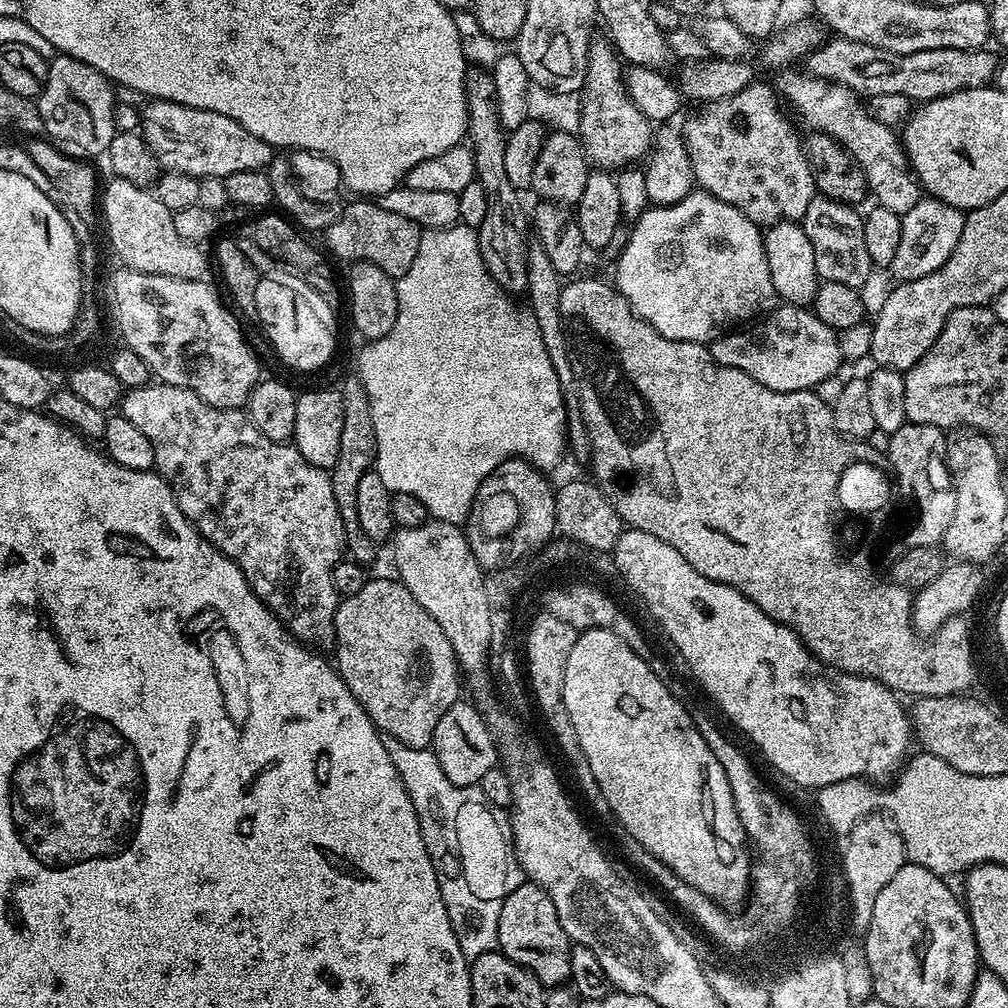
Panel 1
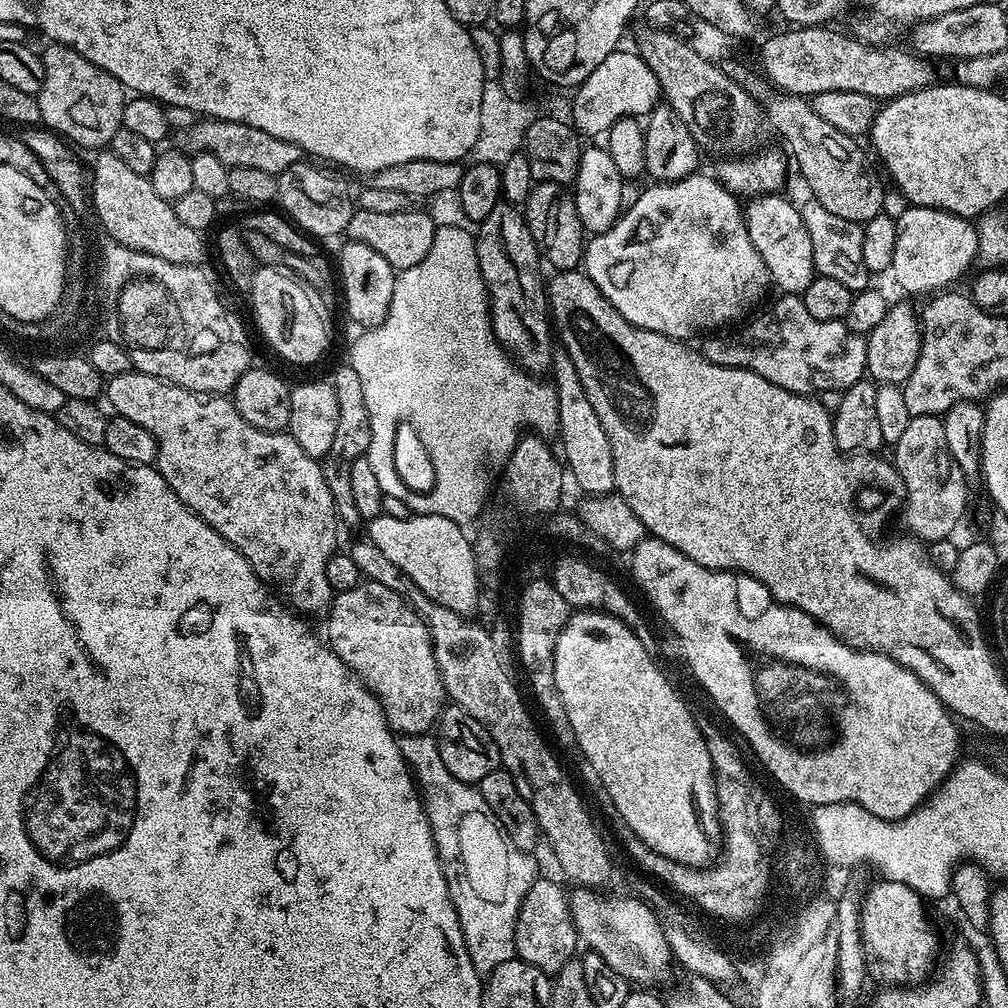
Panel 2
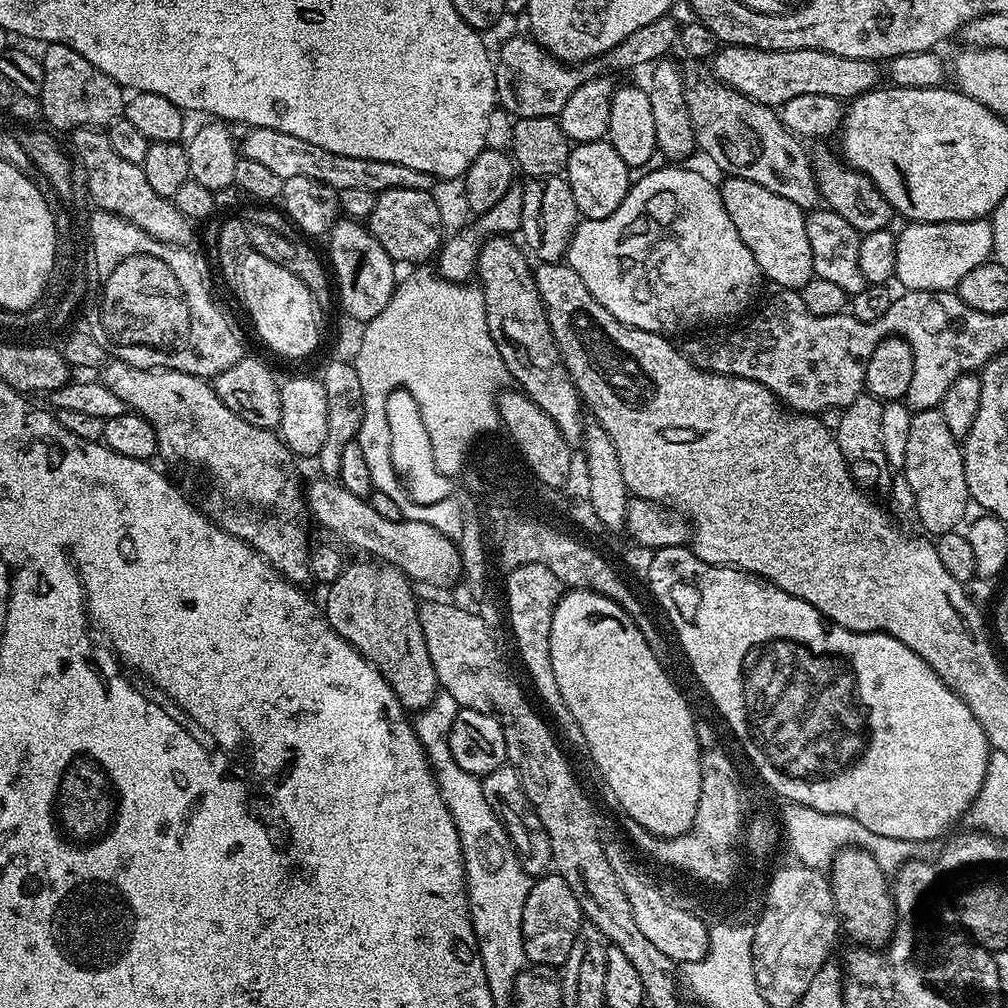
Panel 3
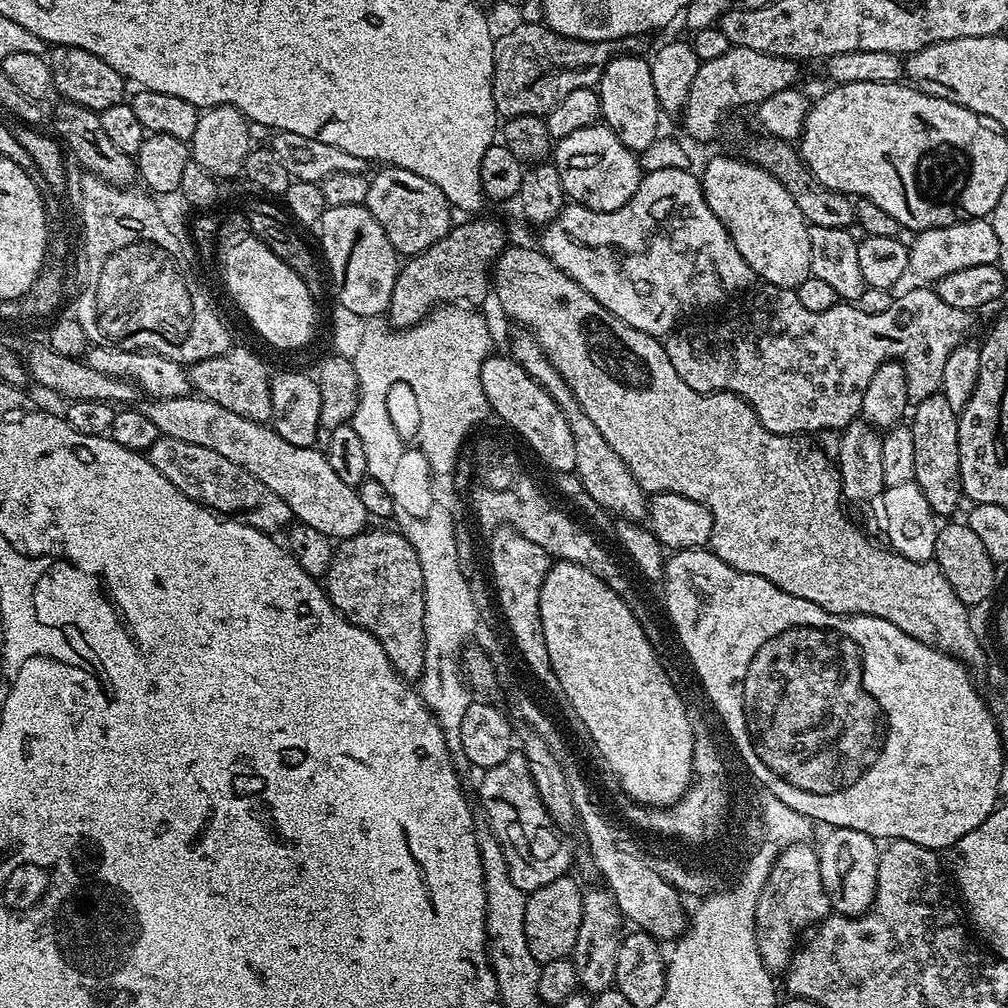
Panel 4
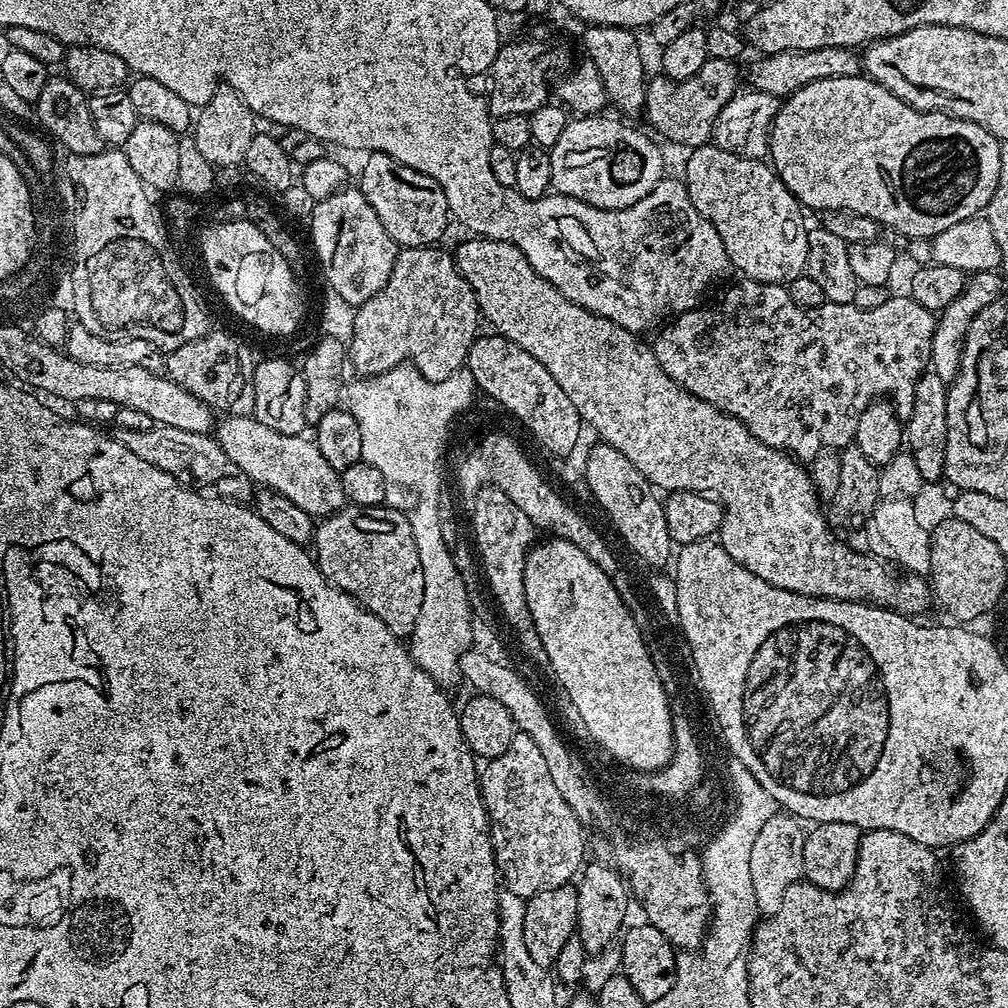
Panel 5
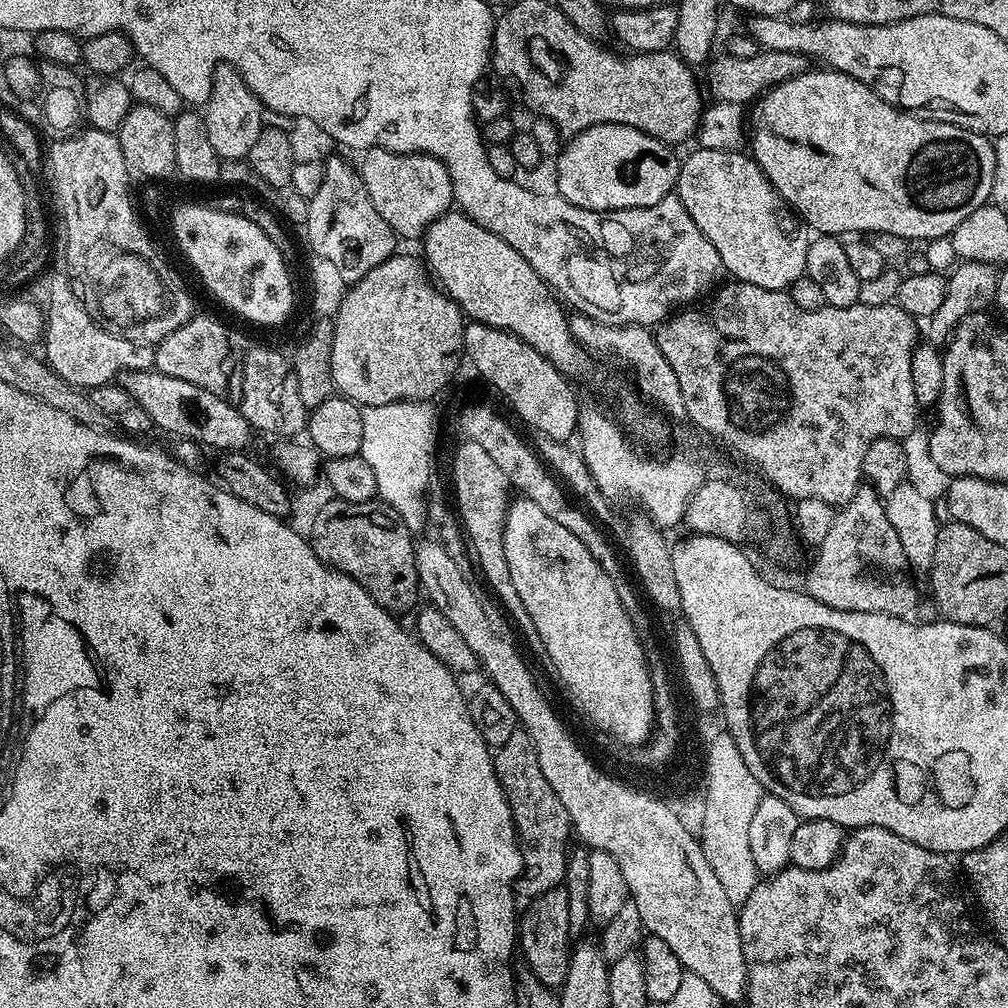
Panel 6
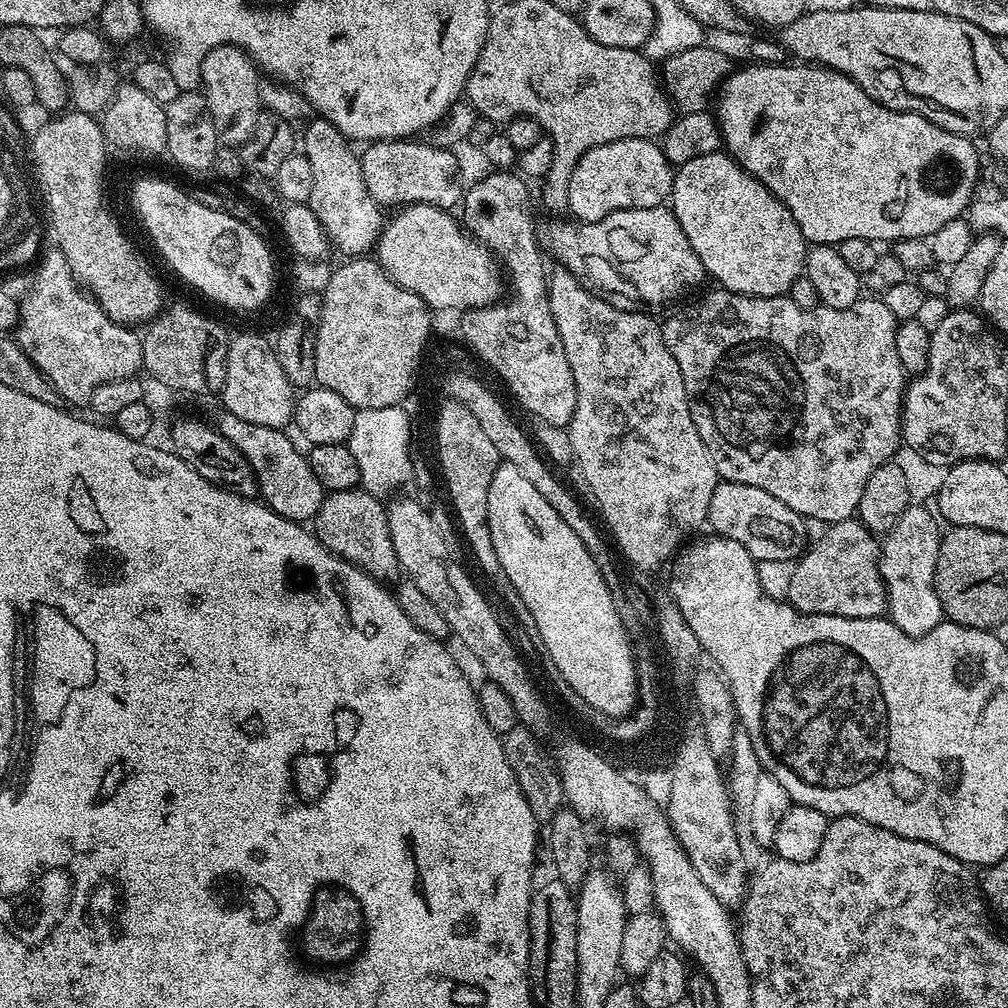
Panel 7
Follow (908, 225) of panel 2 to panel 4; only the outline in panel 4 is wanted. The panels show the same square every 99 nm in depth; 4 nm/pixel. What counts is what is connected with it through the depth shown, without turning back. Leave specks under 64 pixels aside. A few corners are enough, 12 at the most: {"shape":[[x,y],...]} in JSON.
{"shape":[[988,218],[915,233],[910,272],[934,282],[999,261]]}

